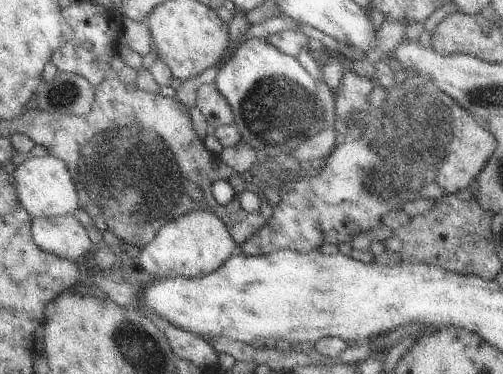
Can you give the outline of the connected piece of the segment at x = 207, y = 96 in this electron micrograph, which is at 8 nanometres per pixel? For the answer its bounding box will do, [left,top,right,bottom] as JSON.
[195,82,235,128]

